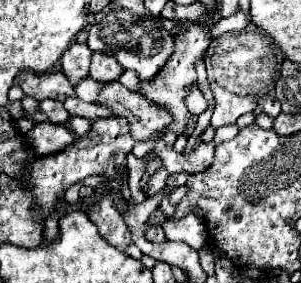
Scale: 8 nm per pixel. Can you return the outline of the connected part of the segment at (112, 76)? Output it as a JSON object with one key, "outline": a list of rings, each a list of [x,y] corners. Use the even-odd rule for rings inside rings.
{"outline":[[[93,52],[89,76],[99,82],[113,82],[123,74],[123,66],[115,60],[115,56],[107,56],[105,52]]]}

